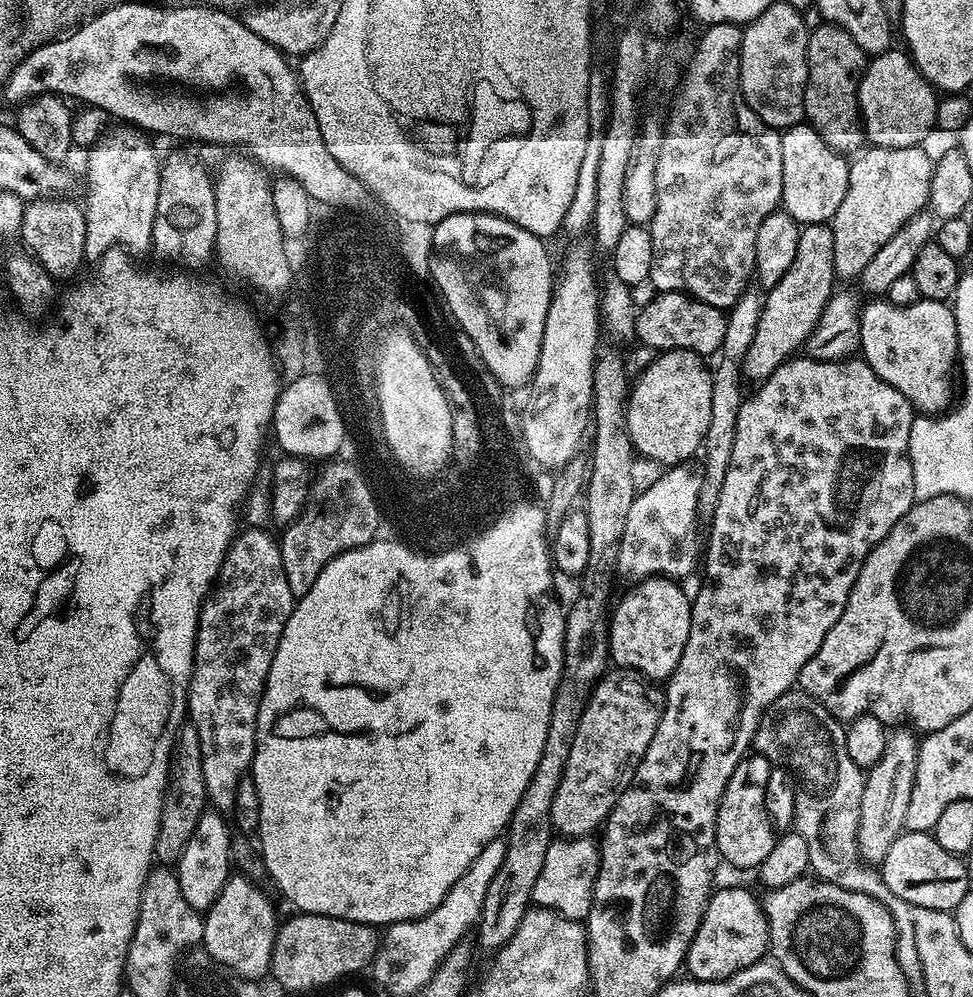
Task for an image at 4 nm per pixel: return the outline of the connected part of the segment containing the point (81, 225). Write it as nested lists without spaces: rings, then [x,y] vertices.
[[[41,198],[29,200],[24,205],[24,217],[19,230],[19,239],[24,239],[23,247],[35,256],[36,261],[54,278],[68,272],[79,260],[85,259],[86,218],[79,203],[68,198]]]

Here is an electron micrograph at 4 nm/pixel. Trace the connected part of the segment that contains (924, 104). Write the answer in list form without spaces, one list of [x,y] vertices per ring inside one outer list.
[[[904,50],[896,51],[886,51],[867,61],[864,76],[860,79],[860,118],[869,145],[881,148],[914,148],[923,145],[928,131],[933,131],[936,122],[938,96],[928,79],[912,63],[911,55]]]

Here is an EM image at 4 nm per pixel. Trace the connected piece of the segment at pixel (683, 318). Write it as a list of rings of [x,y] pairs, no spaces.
[[[662,292],[653,297],[653,300],[645,308],[643,305],[636,314],[635,339],[641,345],[654,347],[660,352],[669,352],[675,348],[690,350],[705,358],[711,357],[711,352],[720,352],[726,338],[728,321],[725,309],[710,306],[683,292]]]

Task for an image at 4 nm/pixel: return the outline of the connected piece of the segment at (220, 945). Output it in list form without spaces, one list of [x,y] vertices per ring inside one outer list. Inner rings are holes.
[[[233,875],[228,885],[218,894],[214,906],[210,906],[204,916],[204,939],[202,941],[203,951],[214,957],[223,968],[236,972],[247,980],[259,981],[260,976],[268,976],[272,967],[272,951],[276,941],[276,929],[278,919],[268,896],[256,884],[251,884],[244,876]]]

